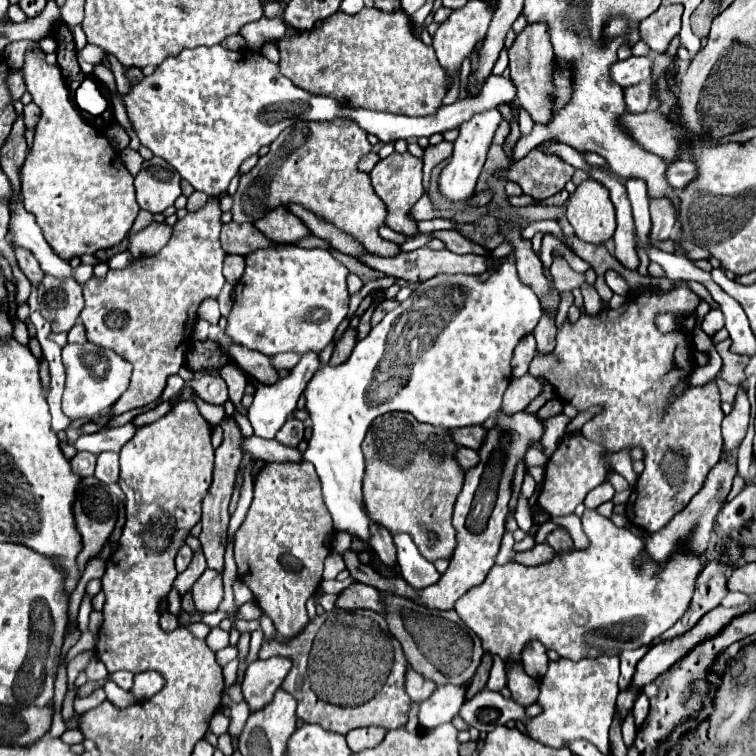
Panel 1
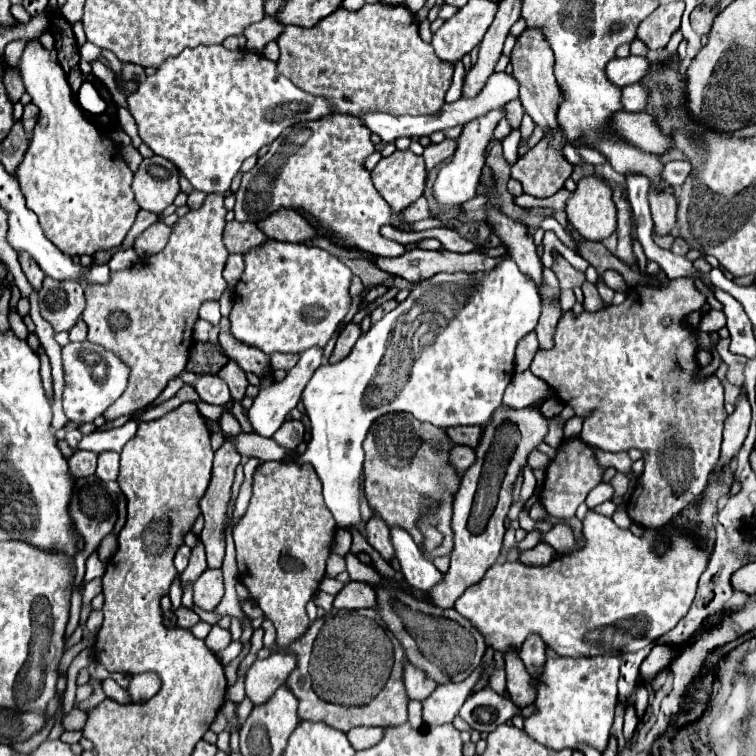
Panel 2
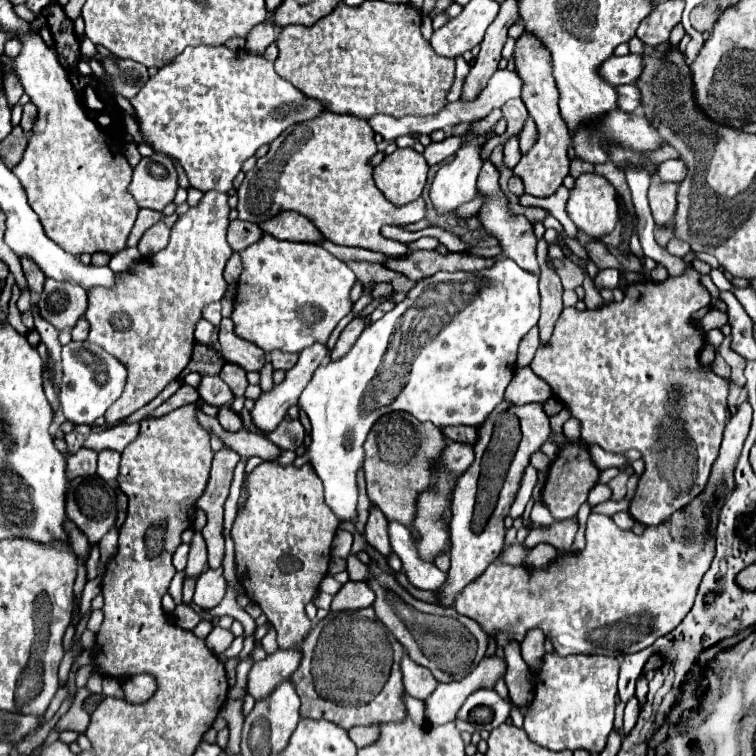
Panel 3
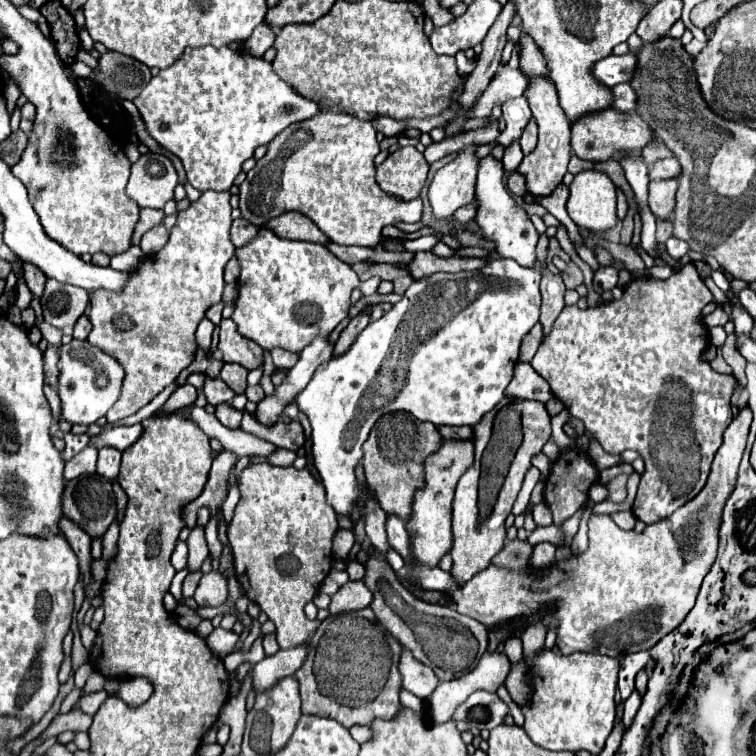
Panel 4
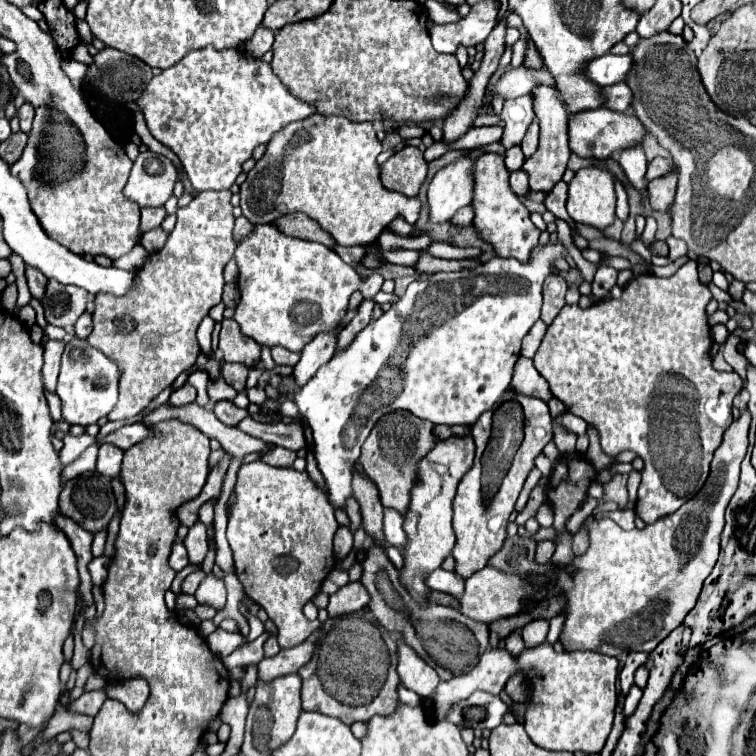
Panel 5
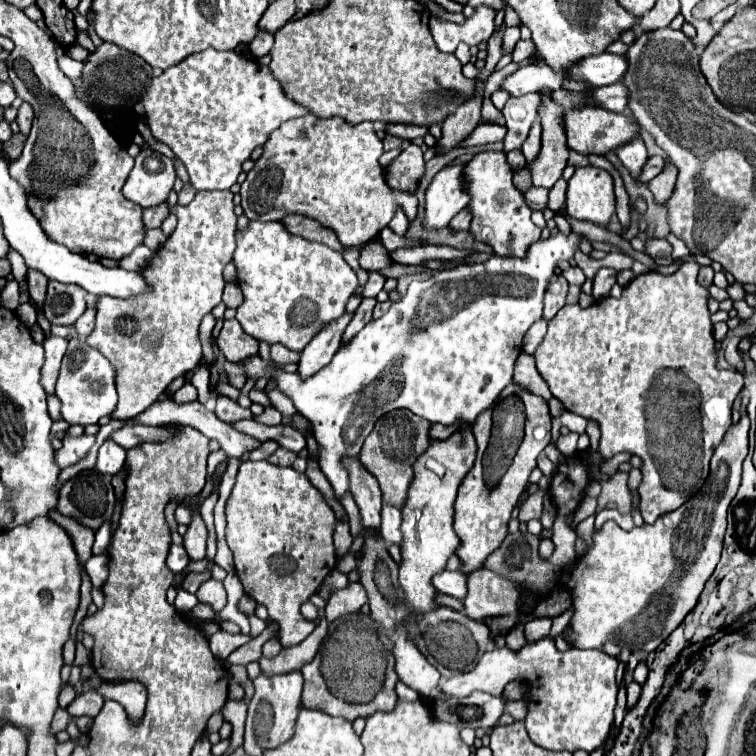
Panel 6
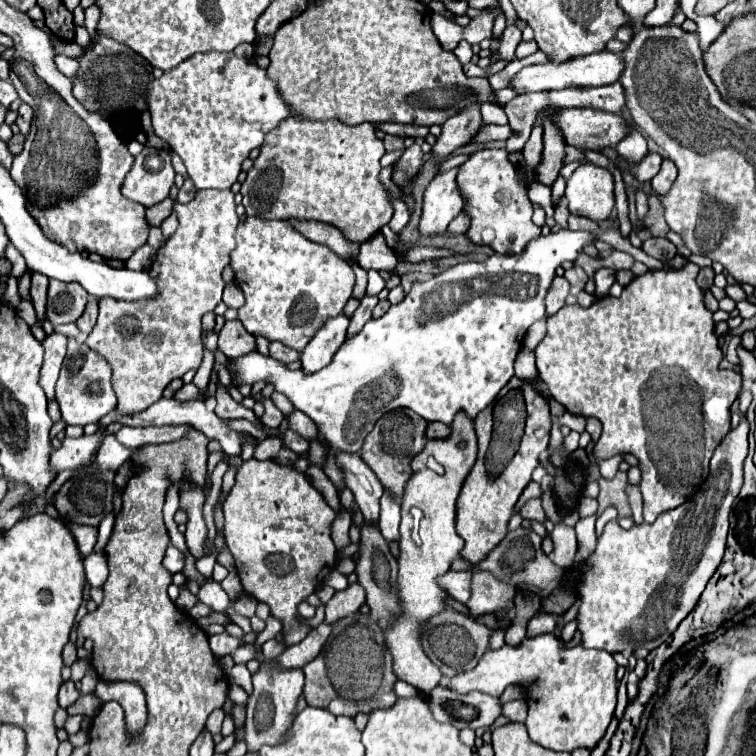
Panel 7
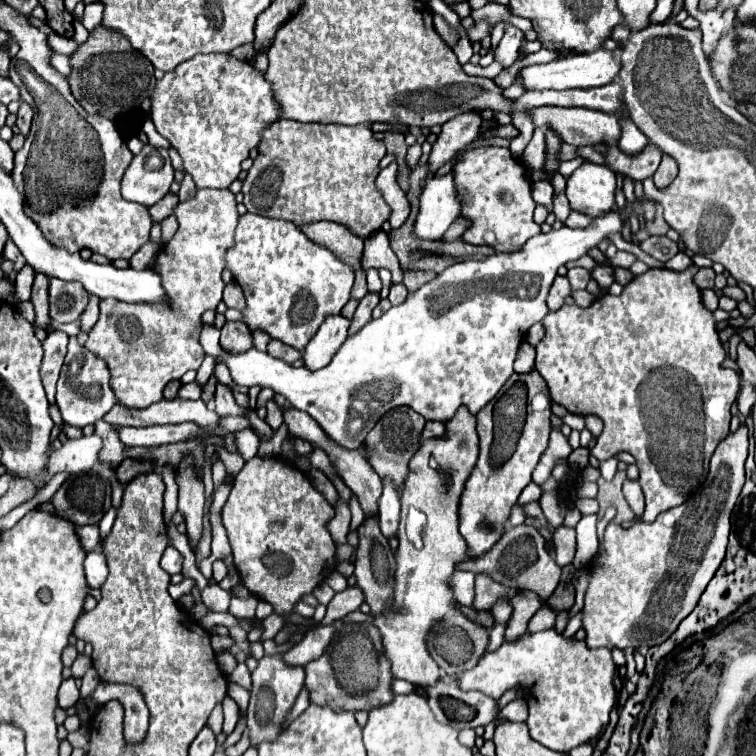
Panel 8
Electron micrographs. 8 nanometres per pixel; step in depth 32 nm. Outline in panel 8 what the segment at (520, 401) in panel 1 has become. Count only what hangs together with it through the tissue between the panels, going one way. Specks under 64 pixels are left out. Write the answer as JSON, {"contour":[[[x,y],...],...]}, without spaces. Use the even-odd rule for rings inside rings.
{"contour":[[[526,342],[520,344],[520,350],[518,350],[518,356],[516,356],[516,362],[514,362],[514,370],[516,374],[528,374],[534,370],[534,348]]]}

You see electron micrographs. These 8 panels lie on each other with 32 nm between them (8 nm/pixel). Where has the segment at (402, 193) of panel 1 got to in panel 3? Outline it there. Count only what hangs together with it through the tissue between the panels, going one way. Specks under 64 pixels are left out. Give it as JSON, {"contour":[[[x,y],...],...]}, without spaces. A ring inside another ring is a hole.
{"contour":[[[412,148],[396,150],[374,168],[376,188],[396,206],[404,206],[422,194],[428,166]]]}

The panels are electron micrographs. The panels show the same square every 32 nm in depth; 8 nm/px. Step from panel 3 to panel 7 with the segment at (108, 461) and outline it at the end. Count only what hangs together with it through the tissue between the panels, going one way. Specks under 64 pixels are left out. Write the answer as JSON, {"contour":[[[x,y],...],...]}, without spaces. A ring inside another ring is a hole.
{"contour":[[[108,434],[108,436],[104,436],[104,442],[102,442],[100,450],[98,450],[96,464],[98,464],[100,470],[116,472],[130,458],[130,452],[136,450],[137,448],[126,448],[126,446],[122,446],[112,434]]]}

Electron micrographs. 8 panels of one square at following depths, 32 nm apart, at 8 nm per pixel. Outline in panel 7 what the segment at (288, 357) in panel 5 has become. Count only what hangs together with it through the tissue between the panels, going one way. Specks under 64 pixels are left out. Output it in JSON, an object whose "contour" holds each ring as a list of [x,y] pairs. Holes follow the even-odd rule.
{"contour":[[[272,342],[272,344],[270,344],[270,356],[272,356],[274,360],[280,360],[282,364],[290,364],[290,362],[300,360],[300,352],[296,352],[296,350],[280,344],[280,342]]]}

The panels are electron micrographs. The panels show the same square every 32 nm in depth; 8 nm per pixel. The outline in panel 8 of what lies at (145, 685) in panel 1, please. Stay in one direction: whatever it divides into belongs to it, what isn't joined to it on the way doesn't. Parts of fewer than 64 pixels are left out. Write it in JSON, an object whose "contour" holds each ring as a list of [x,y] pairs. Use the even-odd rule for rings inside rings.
{"contour":[[[100,682],[92,694],[92,700],[98,704],[106,704],[110,700],[118,700],[124,706],[123,734],[126,742],[140,742],[148,730],[148,708],[144,704],[142,692],[130,684],[108,684]]]}

